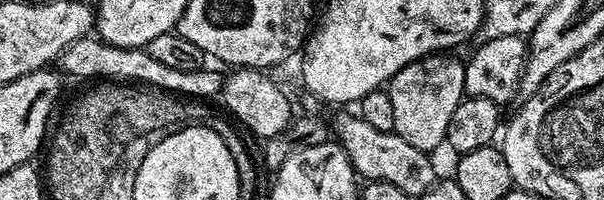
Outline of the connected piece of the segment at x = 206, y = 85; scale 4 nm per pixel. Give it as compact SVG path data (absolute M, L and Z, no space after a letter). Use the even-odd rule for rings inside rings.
M89 35L73 42L72 45L59 55L56 60L57 70L64 75L74 77L96 77L104 81L133 82L158 90L168 91L190 99L208 101L209 98L219 96L222 89L223 72L212 70L212 67L205 67L200 70L171 69L156 61L145 48L112 46L101 39Z

